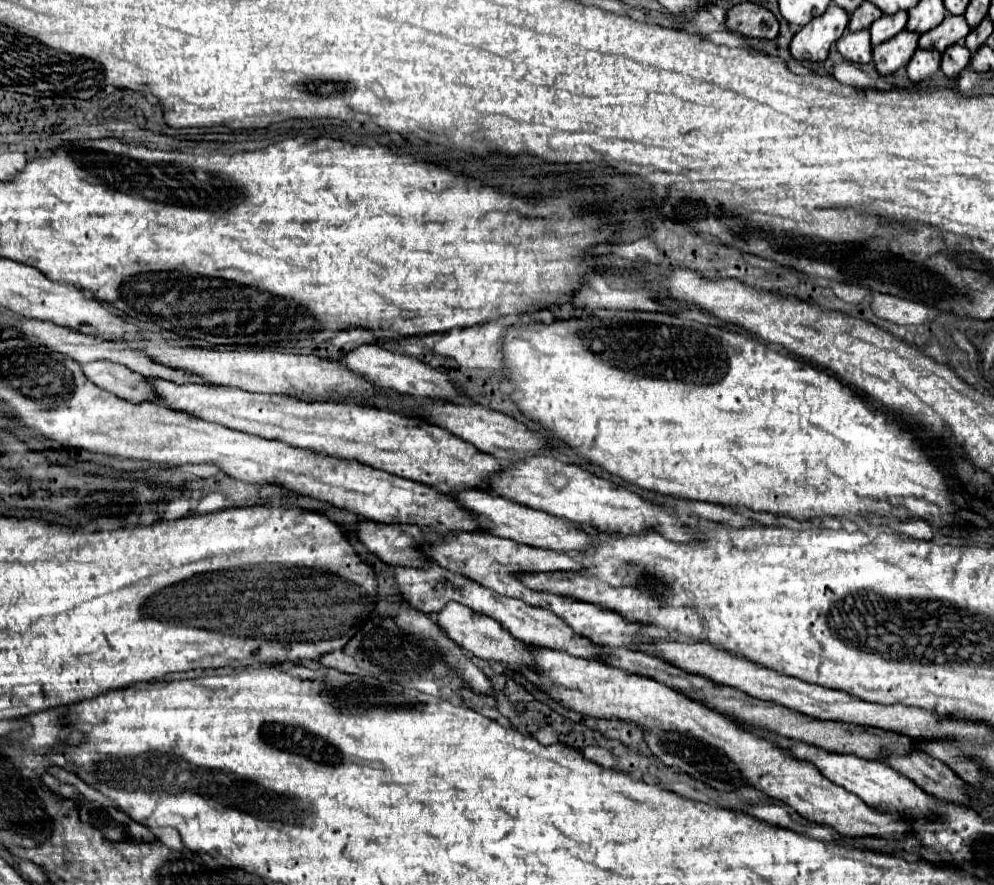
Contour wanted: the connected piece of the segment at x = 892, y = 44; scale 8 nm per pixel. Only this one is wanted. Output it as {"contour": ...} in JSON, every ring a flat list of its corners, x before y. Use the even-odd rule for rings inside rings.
{"contour":[[903,30,895,38,875,46,873,62,875,62,877,72,881,76,889,76,889,74,895,74,899,68,907,66,911,56,917,50,917,40,919,40,919,34]]}

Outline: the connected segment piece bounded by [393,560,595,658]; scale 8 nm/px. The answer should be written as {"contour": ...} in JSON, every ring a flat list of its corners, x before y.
{"contour":[[427,560,421,568,395,566,393,578,395,578,405,602,409,602,411,606,415,606,417,610,421,610,425,614,439,612,439,608,443,608,443,604,447,604,447,600,455,600,455,602,469,606,471,610,475,610,479,614,491,616,507,632,511,632,517,640,521,640,525,644,551,644,551,648,563,648,563,652,571,652,573,656,587,656,587,658,595,656,595,652,591,652,591,644,587,644,587,638,575,634,567,624,563,624,563,620,557,620,557,616,553,612,529,606,517,598,501,596,501,594,493,592,491,588,483,588,479,582,471,580,469,576,465,576,461,572,451,572,447,568,441,568,433,560]]}

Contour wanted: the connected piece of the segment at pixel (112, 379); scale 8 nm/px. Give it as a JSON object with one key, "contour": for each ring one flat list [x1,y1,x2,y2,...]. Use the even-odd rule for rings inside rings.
{"contour":[[95,360,89,364,81,364,81,370,93,384,97,384,103,390,115,392,117,396,123,396,125,400,149,400,149,398,153,400,155,398,147,380,121,364]]}

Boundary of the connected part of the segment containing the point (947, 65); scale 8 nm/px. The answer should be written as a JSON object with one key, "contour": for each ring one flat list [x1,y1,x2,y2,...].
{"contour":[[953,44,943,54,941,70,945,72,947,78,957,78,959,72,969,66,969,60,971,60,971,52,965,46,961,46,961,44]]}

